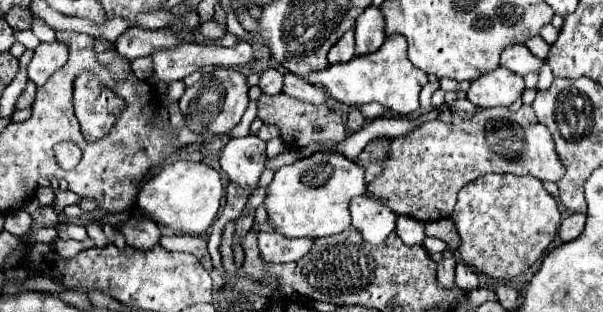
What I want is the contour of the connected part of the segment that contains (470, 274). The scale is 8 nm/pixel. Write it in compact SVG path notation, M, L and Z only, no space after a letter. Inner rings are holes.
M464 262L456 264L456 286L462 290L474 290L480 286L480 274Z

